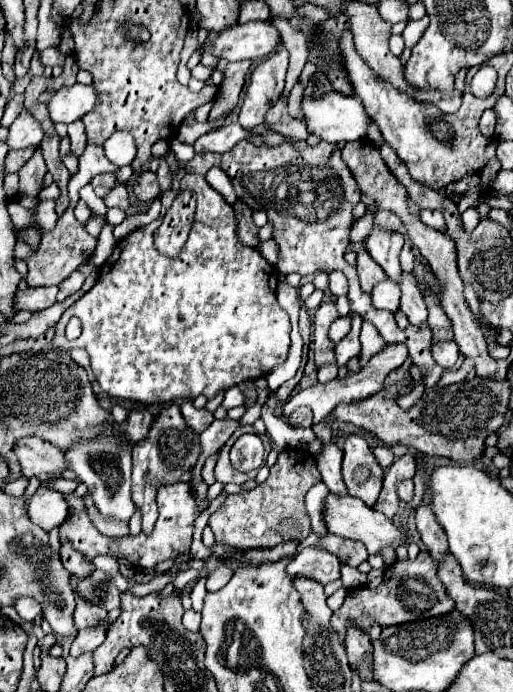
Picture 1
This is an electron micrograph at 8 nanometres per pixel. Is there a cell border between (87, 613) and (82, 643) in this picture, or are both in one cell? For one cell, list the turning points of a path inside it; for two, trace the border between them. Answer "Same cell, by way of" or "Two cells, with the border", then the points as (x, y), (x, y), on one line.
Two cells, with the border (78, 630), (88, 629), (88, 627), (94, 625), (105, 625), (107, 628)

